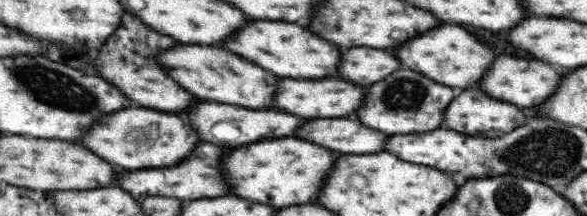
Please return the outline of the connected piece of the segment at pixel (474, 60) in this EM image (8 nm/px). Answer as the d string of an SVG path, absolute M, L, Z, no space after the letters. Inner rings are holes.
M442 25L442 27L430 29L428 33L414 37L412 41L404 41L404 45L392 47L392 53L408 69L420 75L426 75L436 83L442 83L448 87L462 87L462 89L472 87L474 81L482 77L482 73L494 59L494 51L490 51L488 45L474 41L474 35L454 25Z

